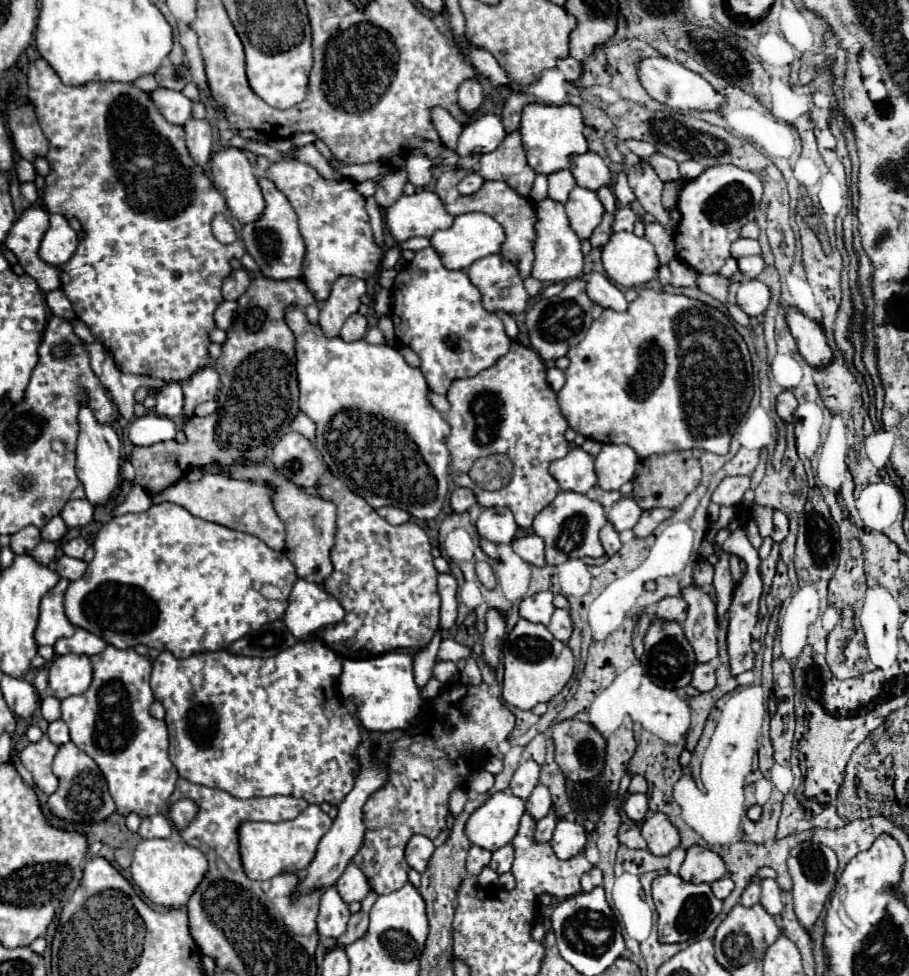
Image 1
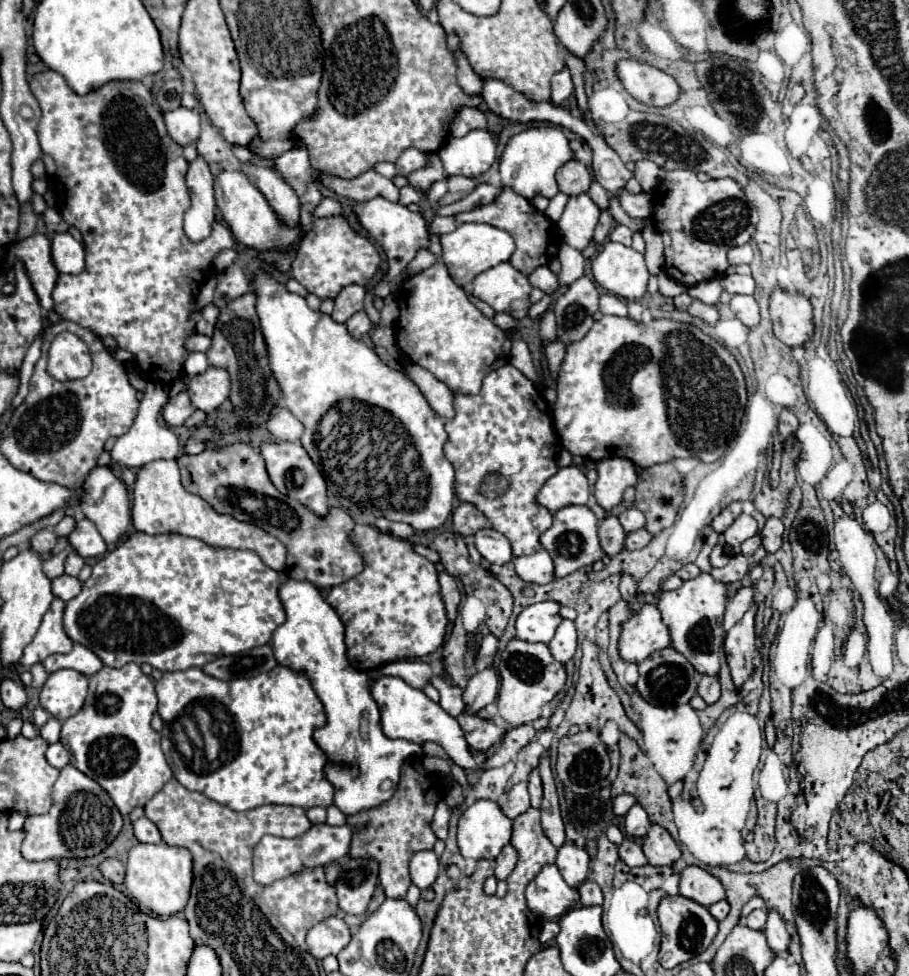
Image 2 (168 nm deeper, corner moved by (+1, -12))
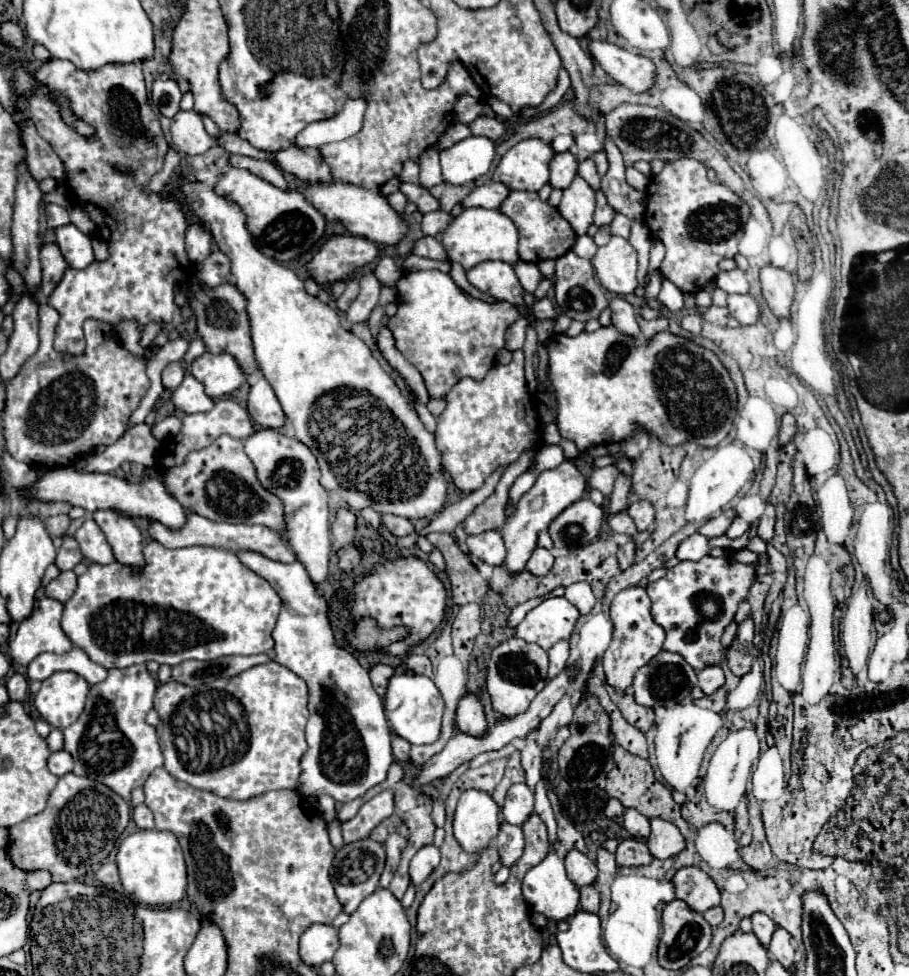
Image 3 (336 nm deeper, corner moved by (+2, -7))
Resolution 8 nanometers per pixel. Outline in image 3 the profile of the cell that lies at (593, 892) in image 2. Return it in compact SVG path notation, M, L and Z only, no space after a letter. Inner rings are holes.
M593 884L585 886L581 890L581 910L593 912L593 914L599 910L599 894L597 894L597 890L595 890Z

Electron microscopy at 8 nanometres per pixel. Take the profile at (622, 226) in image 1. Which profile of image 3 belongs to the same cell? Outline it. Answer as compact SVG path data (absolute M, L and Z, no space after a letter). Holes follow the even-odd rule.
M615 214L613 222L609 224L611 226L611 234L615 236L623 236L623 238L629 238L629 230L631 230L631 220L623 214Z

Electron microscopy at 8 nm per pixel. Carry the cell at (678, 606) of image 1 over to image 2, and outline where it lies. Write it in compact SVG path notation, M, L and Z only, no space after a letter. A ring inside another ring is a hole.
M642 603L640 615L630 615L622 625L620 655L626 661L640 663L650 653L670 645L670 629L664 625L656 605Z

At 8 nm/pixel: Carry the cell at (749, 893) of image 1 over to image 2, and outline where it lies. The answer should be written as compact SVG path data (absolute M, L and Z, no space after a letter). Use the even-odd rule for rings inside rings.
M762 907L762 909L754 909L754 911L746 917L746 925L748 925L750 929L764 929L766 913L768 913L766 907Z

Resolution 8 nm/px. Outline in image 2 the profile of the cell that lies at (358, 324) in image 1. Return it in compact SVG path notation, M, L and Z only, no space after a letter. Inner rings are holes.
M358 311L356 315L352 315L352 319L348 319L346 327L348 327L348 333L350 333L354 339L362 339L362 337L370 331L372 321L368 319L368 315L366 315L364 311Z

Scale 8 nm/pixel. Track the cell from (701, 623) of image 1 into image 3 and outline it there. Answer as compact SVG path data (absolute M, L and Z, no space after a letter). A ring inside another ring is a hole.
M703 556L697 562L681 560L669 568L661 580L647 586L647 594L653 602L651 616L667 634L663 650L683 656L695 670L719 664L723 656L721 634L733 622L733 614L747 598L753 582L755 564L741 564L731 556Z

